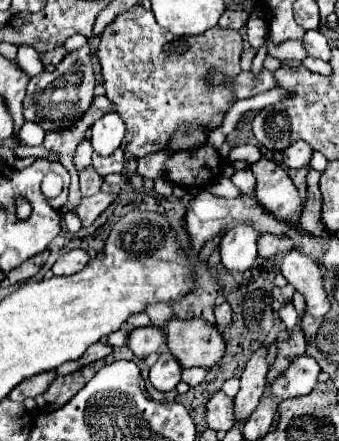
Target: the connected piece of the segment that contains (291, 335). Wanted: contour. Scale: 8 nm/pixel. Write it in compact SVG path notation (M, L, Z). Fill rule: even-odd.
M303 314L299 316L293 330L285 328L277 334L277 358L275 358L275 366L271 366L271 370L267 374L267 384L279 376L281 368L289 366L289 360L305 354L305 336L303 336L303 328L301 328L301 318L303 318Z

